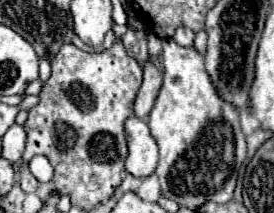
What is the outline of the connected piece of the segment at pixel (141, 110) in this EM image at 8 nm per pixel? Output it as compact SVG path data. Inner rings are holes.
M152 61L144 63L144 81L134 101L134 115L142 119L148 117L148 113L152 111L154 99L158 97L160 87L162 87L162 71Z

